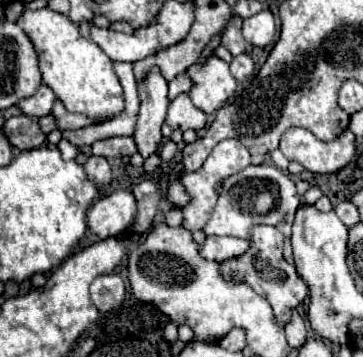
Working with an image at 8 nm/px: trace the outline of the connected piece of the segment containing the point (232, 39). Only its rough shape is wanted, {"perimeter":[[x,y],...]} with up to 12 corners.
{"perimeter":[[233,16],[221,32],[221,44],[233,54],[251,54],[241,34],[241,18]]}

